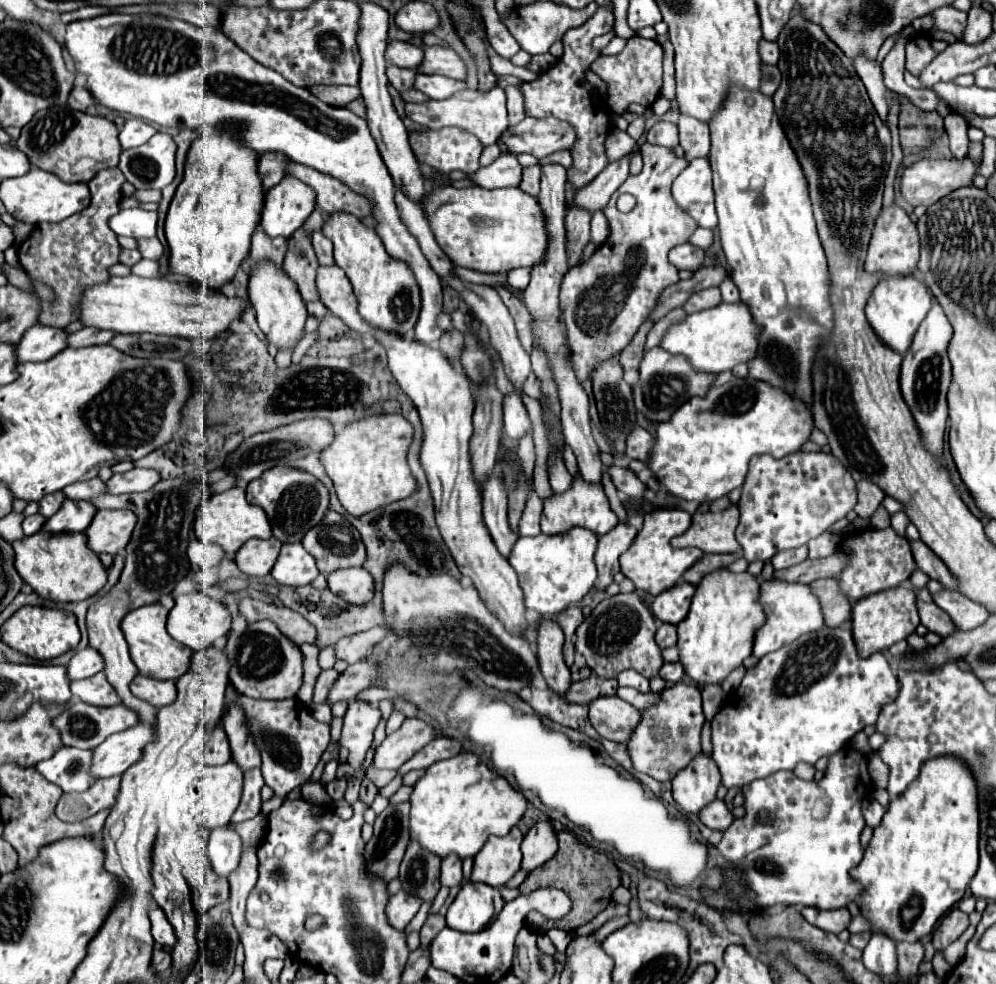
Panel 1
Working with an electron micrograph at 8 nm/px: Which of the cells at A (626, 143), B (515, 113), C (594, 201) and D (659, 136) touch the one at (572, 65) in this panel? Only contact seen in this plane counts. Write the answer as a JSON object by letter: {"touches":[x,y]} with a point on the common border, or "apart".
{"A":{"touches":[604,145]},"B":{"touches":[523,100]},"C":{"touches":[594,178]},"D":"apart"}

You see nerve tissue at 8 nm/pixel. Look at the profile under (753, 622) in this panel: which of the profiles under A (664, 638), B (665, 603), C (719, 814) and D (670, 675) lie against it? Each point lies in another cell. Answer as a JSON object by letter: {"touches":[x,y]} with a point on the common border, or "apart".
{"A":{"touches":[676,635]},"B":{"touches":[689,605]},"C":"apart","D":{"touches":[682,667]}}

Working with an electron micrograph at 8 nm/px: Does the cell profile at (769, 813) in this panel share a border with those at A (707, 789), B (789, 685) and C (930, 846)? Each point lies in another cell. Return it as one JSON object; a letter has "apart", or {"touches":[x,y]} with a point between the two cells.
{"A":"apart","B":{"touches":[767,776]},"C":{"touches":[855,879]}}

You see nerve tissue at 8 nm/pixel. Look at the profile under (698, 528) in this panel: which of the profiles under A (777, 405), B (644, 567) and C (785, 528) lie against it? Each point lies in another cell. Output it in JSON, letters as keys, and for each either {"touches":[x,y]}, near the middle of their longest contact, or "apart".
{"A":{"touches":[714,500]},"B":{"touches":[681,534]},"C":{"touches":[735,530]}}

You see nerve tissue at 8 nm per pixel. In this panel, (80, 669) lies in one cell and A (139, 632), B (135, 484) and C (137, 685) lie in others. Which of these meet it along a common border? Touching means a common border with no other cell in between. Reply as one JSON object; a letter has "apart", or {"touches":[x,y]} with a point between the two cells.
{"A":"apart","B":"apart","C":"apart"}

